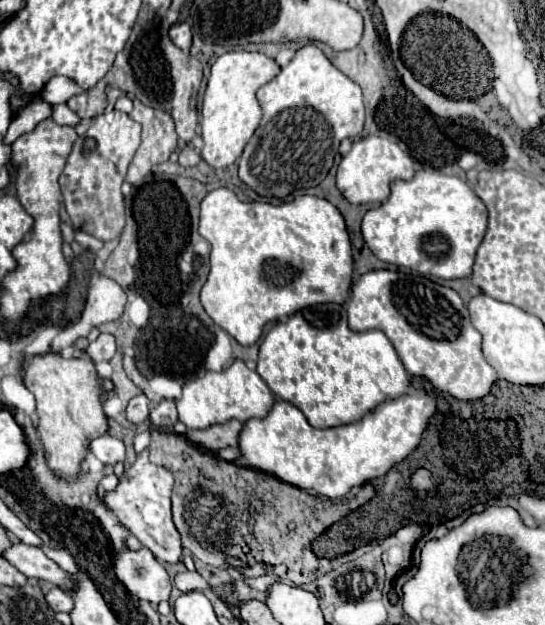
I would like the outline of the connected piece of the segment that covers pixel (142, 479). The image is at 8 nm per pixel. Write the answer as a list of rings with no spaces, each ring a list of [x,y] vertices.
[[[142,453],[136,463],[124,471],[124,477],[120,479],[118,487],[114,491],[102,493],[104,505],[118,517],[118,521],[130,529],[130,533],[148,547],[158,561],[166,563],[182,563],[182,545],[180,535],[172,523],[170,513],[170,493],[172,493],[174,477],[170,471],[166,471],[160,465],[154,465],[148,461],[148,455]]]

